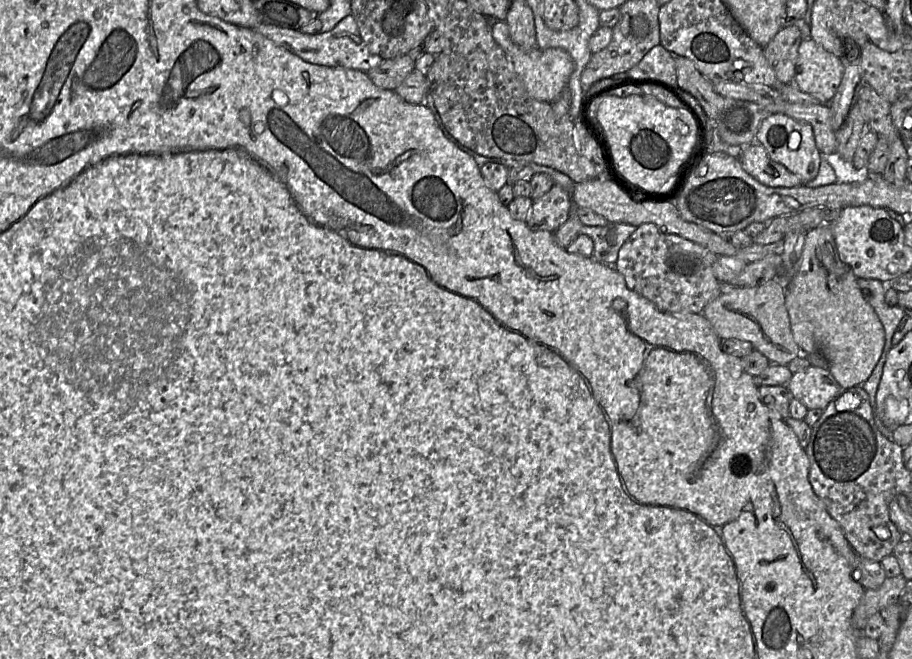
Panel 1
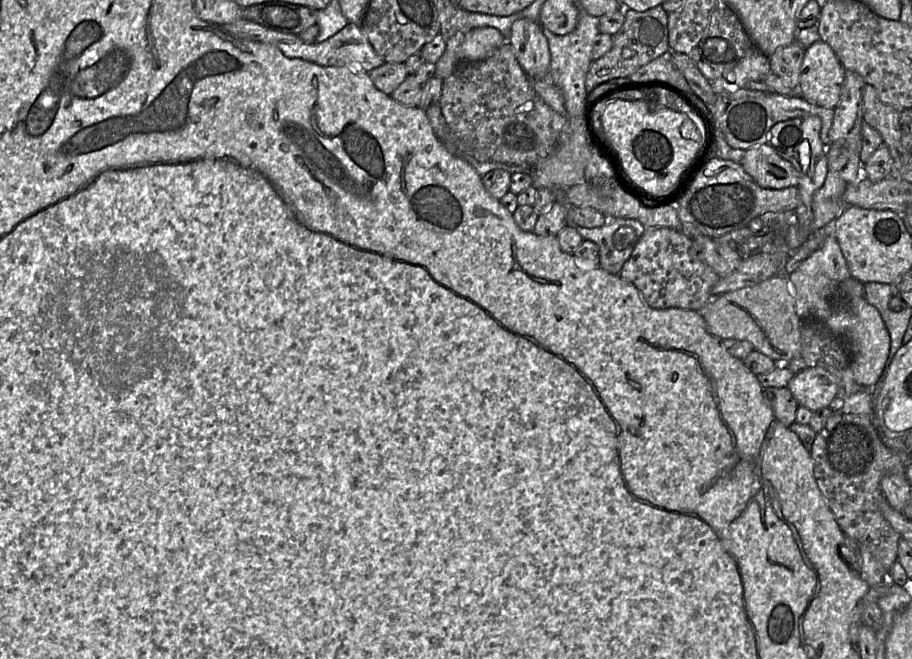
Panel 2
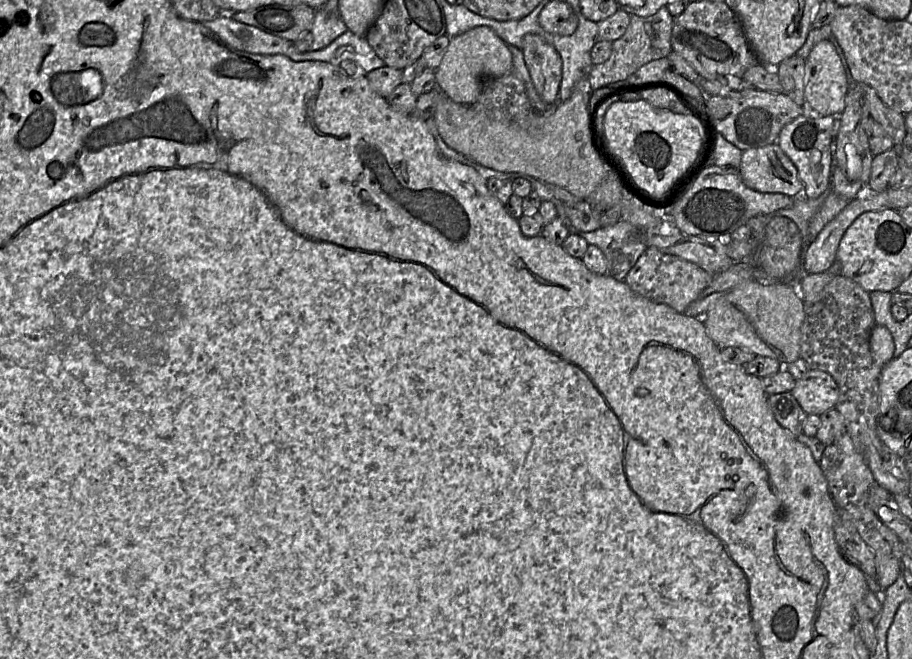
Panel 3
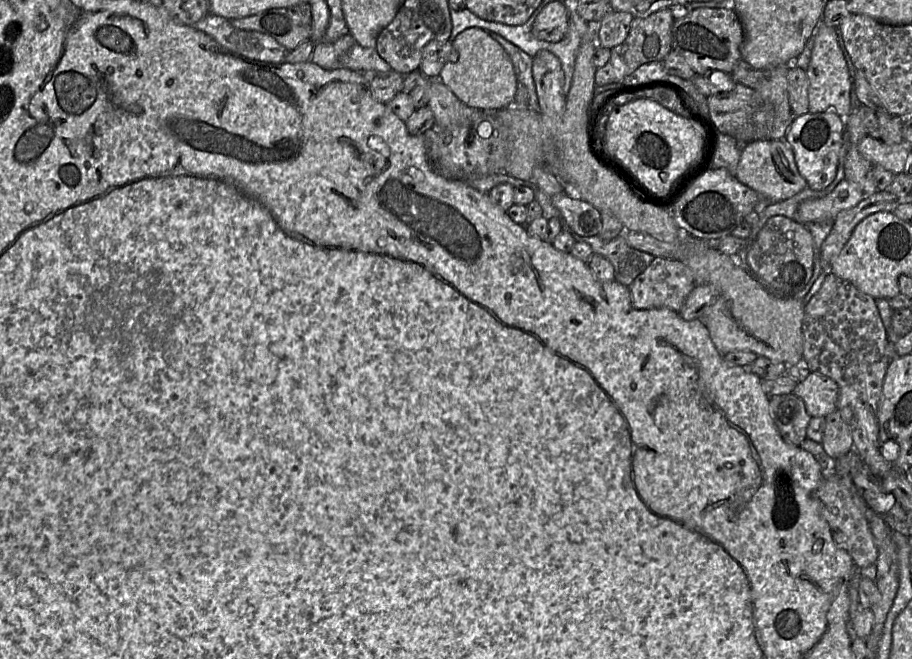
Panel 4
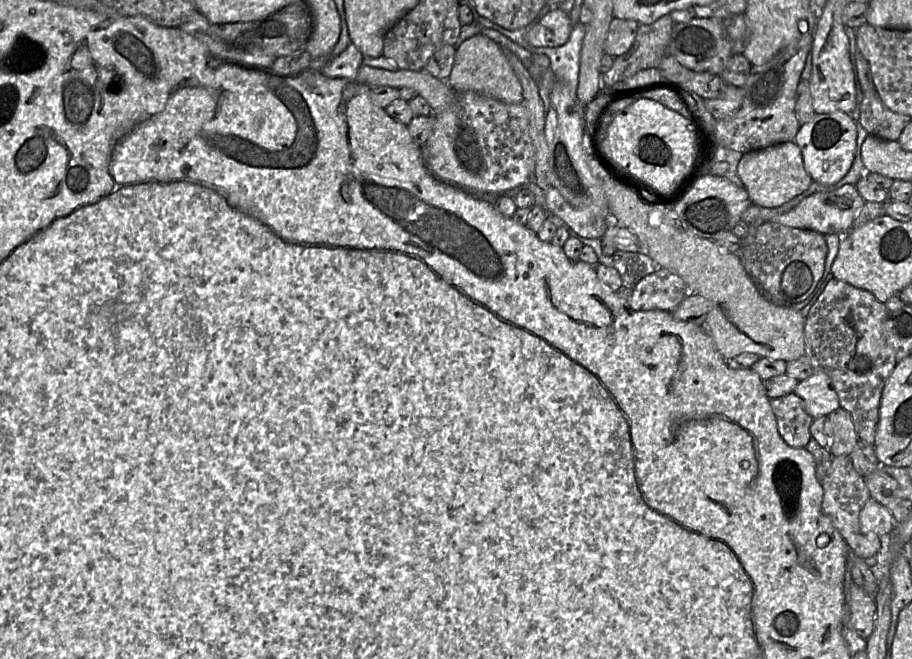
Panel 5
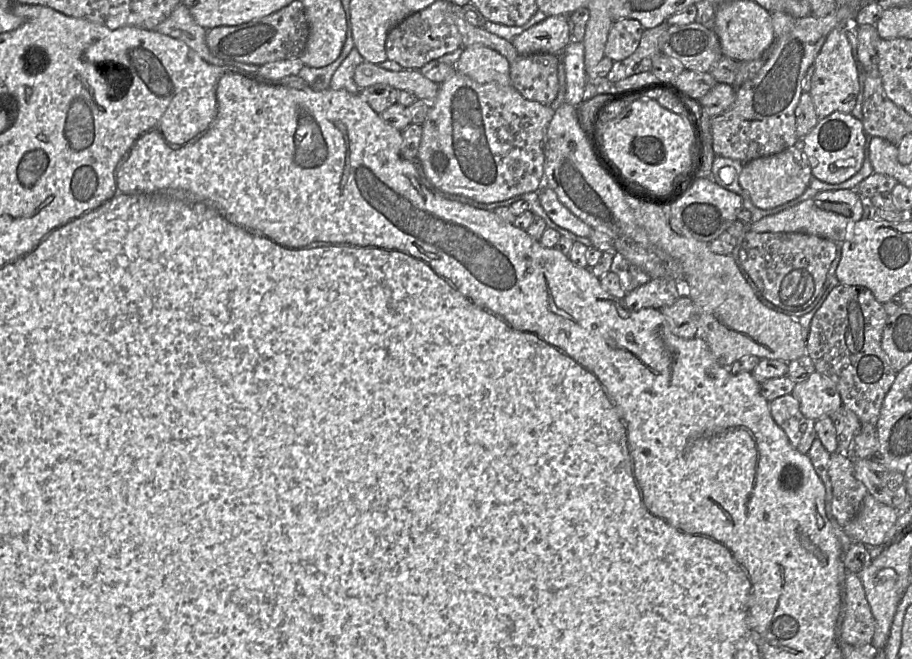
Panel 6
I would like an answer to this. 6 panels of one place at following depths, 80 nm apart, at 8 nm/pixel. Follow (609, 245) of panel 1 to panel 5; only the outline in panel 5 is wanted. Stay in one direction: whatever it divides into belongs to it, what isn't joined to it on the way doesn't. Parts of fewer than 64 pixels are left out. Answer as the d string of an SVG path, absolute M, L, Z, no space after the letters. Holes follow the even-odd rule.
M570 227L566 230L569 237L574 237L584 245L590 246L596 253L599 263L611 266L618 271L624 290L630 292L643 277L659 268L651 257L641 252L616 250L612 255L606 256L602 252L600 239L581 237Z

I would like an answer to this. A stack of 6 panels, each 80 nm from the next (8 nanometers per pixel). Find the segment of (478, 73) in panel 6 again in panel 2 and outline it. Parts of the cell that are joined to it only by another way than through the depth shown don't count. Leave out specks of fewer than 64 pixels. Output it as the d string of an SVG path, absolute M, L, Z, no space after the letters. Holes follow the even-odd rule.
M477 27L466 35L457 32L447 40L445 51L435 64L435 76L444 80L461 64L490 57L504 42L508 41L494 27Z

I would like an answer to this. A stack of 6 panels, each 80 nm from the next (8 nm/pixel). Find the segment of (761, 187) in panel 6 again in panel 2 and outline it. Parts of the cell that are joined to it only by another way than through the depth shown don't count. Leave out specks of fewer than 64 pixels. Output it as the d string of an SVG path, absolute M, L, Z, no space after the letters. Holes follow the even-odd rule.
M768 143L746 150L741 165L762 188L781 190L798 187L800 183L798 172L793 165Z

